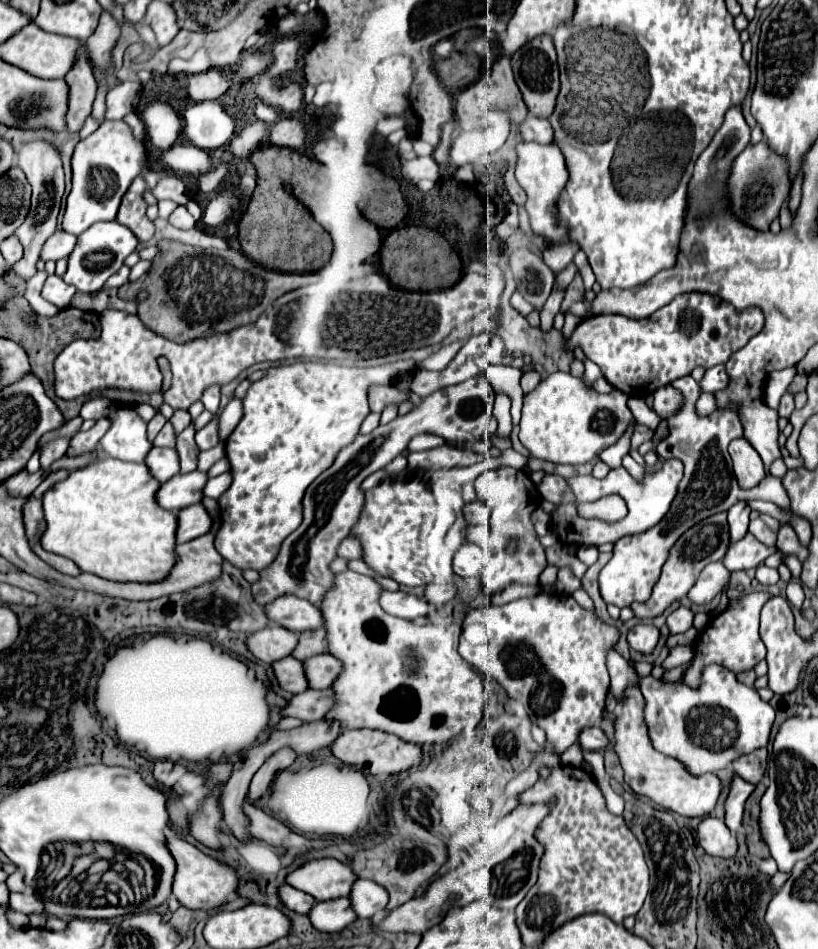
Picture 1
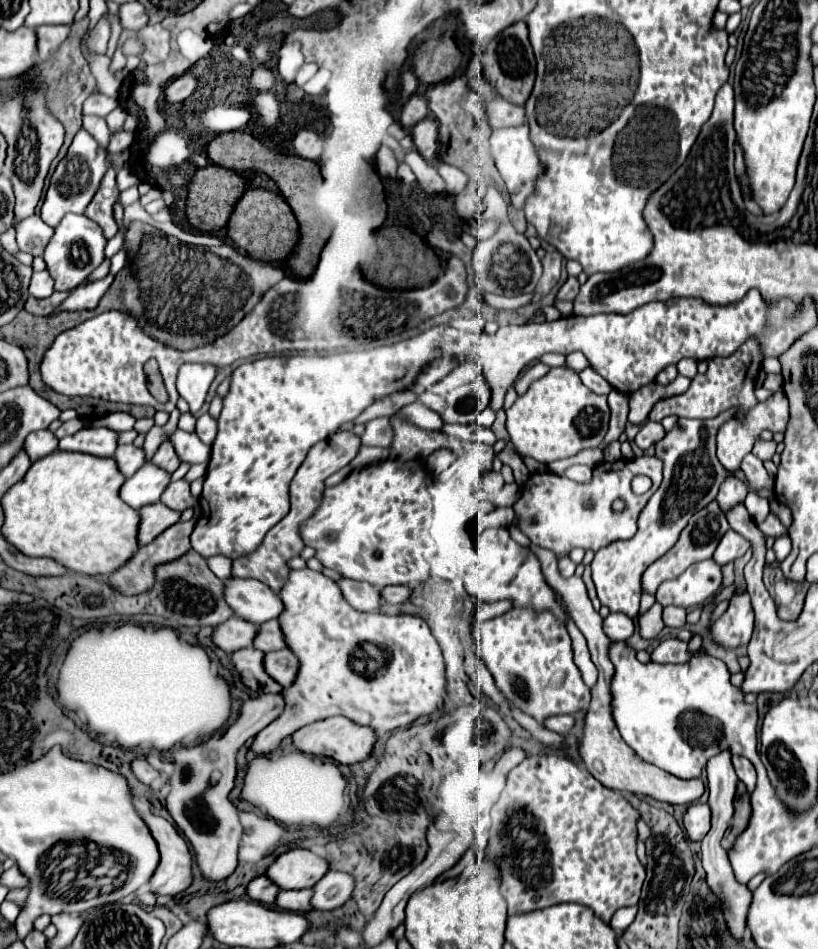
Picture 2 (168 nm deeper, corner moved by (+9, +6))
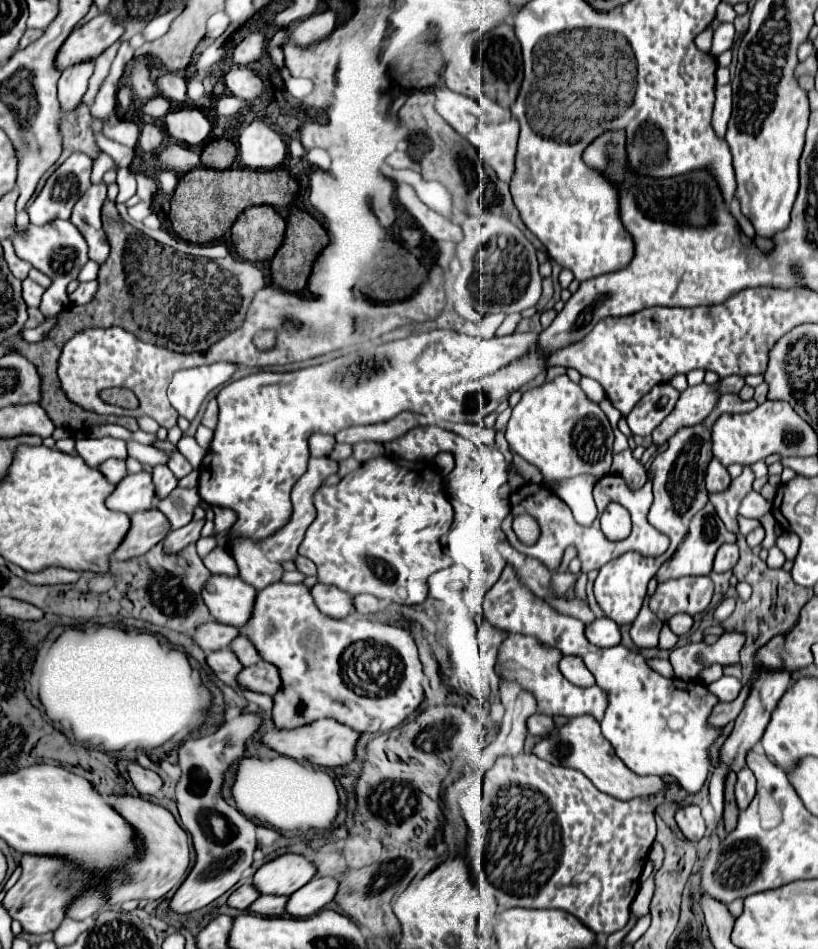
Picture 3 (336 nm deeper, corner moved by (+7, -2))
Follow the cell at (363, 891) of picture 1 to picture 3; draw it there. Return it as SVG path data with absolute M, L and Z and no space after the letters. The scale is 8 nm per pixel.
M320 877L308 881L308 885L300 887L296 893L288 897L286 913L292 917L308 917L316 915L324 905L328 905L336 895L338 883L332 877Z

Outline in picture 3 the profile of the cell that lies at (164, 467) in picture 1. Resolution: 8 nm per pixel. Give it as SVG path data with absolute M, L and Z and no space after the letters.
M108 459L108 461L104 461L104 463L98 467L98 471L100 471L112 485L116 485L116 483L120 483L120 481L124 479L124 475L126 475L126 465L124 465L122 459L120 459L120 461Z

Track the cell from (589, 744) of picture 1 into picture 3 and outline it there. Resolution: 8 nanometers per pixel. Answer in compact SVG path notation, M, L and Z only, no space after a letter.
M534 713L532 717L528 717L526 725L528 725L528 733L530 733L530 735L538 735L538 737L548 735L548 733L554 729L552 717L542 715L542 713Z

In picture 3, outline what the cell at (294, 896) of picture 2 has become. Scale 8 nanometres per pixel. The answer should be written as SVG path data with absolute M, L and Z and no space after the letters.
M260 895L250 907L248 911L256 913L256 915L264 915L264 917L280 917L284 915L284 905L286 905L288 897L276 897L276 895Z

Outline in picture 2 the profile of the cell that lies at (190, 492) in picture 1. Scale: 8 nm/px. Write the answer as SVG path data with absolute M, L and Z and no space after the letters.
M146 463L140 473L134 473L122 485L122 499L134 509L142 509L144 505L158 503L168 485L170 473L158 469L154 463Z

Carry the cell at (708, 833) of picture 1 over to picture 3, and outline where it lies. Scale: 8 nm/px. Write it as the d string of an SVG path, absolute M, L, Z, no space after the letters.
M696 805L678 807L674 813L674 819L676 819L676 825L680 827L680 831L684 833L686 839L700 841L704 837L706 825L704 825L704 819L702 819L700 809Z

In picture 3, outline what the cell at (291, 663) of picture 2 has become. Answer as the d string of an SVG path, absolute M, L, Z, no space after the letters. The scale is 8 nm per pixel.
M260 661L258 665L246 667L238 673L236 677L238 685L242 689L254 691L254 693L266 693L266 695L274 695L280 689L280 677L278 677L278 669L272 667L266 661Z

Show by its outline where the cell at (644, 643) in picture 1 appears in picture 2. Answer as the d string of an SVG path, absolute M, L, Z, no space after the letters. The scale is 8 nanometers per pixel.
M610 613L606 619L604 619L604 625L606 625L606 633L610 635L612 641L626 641L634 635L636 631L636 623L634 619L630 619L628 615L624 613Z

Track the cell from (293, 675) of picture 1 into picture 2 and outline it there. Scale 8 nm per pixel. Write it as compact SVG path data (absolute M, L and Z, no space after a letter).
M240 649L238 653L230 655L234 661L234 667L240 671L242 681L252 691L260 693L280 693L284 687L272 679L264 669L264 653L260 649Z

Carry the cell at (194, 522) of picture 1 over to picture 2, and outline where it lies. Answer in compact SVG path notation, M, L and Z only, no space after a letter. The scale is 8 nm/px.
M154 503L142 507L142 525L140 525L140 545L152 543L160 533L164 533L170 525L180 521L180 511L166 507L164 503Z

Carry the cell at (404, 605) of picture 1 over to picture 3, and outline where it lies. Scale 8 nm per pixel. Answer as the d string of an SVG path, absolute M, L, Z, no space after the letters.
M316 583L314 587L310 587L310 593L314 597L316 607L328 617L346 619L352 613L352 597L332 585Z

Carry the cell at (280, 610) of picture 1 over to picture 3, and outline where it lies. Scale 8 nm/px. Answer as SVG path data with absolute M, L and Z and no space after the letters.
M210 575L202 589L202 599L216 621L242 627L252 613L256 589L238 577Z

